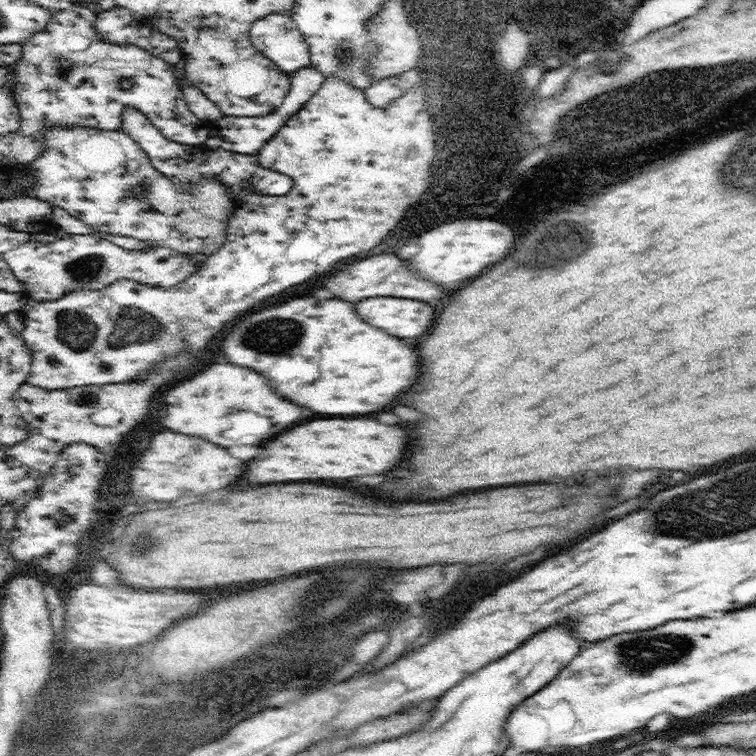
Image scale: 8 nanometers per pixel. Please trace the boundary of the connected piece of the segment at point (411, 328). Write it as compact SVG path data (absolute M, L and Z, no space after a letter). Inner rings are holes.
M377 296L355 304L357 316L397 338L415 338L433 322L433 308L419 300Z

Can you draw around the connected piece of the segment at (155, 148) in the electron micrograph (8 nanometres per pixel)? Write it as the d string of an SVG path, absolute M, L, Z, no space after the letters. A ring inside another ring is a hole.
M131 106L123 110L121 132L127 134L131 140L135 140L141 146L141 150L147 154L149 162L153 164L153 168L157 168L157 172L161 172L163 176L169 176L173 182L181 186L195 186L203 178L215 178L229 188L231 196L235 196L235 202L237 198L241 198L245 186L255 190L257 194L269 194L269 196L285 196L287 192L291 192L293 180L289 176L283 176L281 172L259 166L257 154L249 156L249 154L239 154L239 152L231 152L223 148L207 150L205 146L183 146L179 142L167 140L159 134L159 130L149 122L145 114L141 114L139 110Z

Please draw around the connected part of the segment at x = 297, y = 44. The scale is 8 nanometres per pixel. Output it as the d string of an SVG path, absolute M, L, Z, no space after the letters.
M269 14L255 20L249 38L251 44L285 74L311 66L309 44L289 14Z

